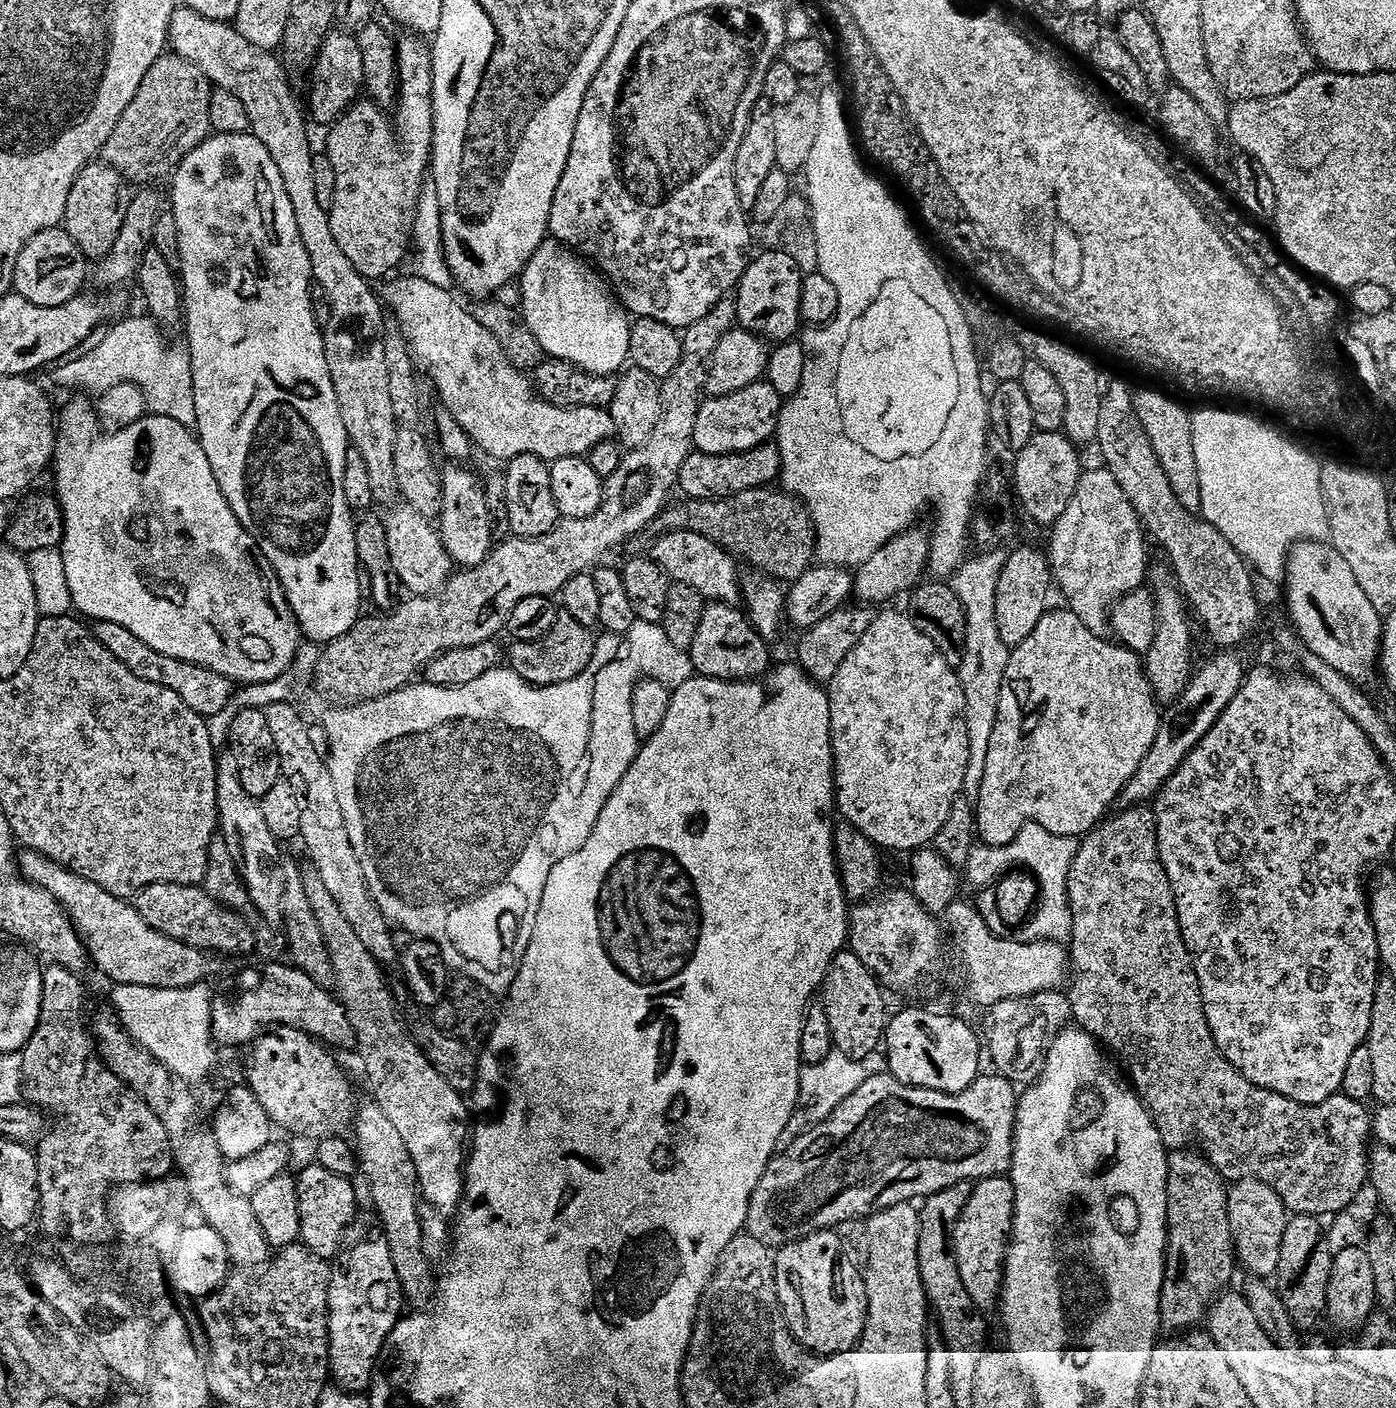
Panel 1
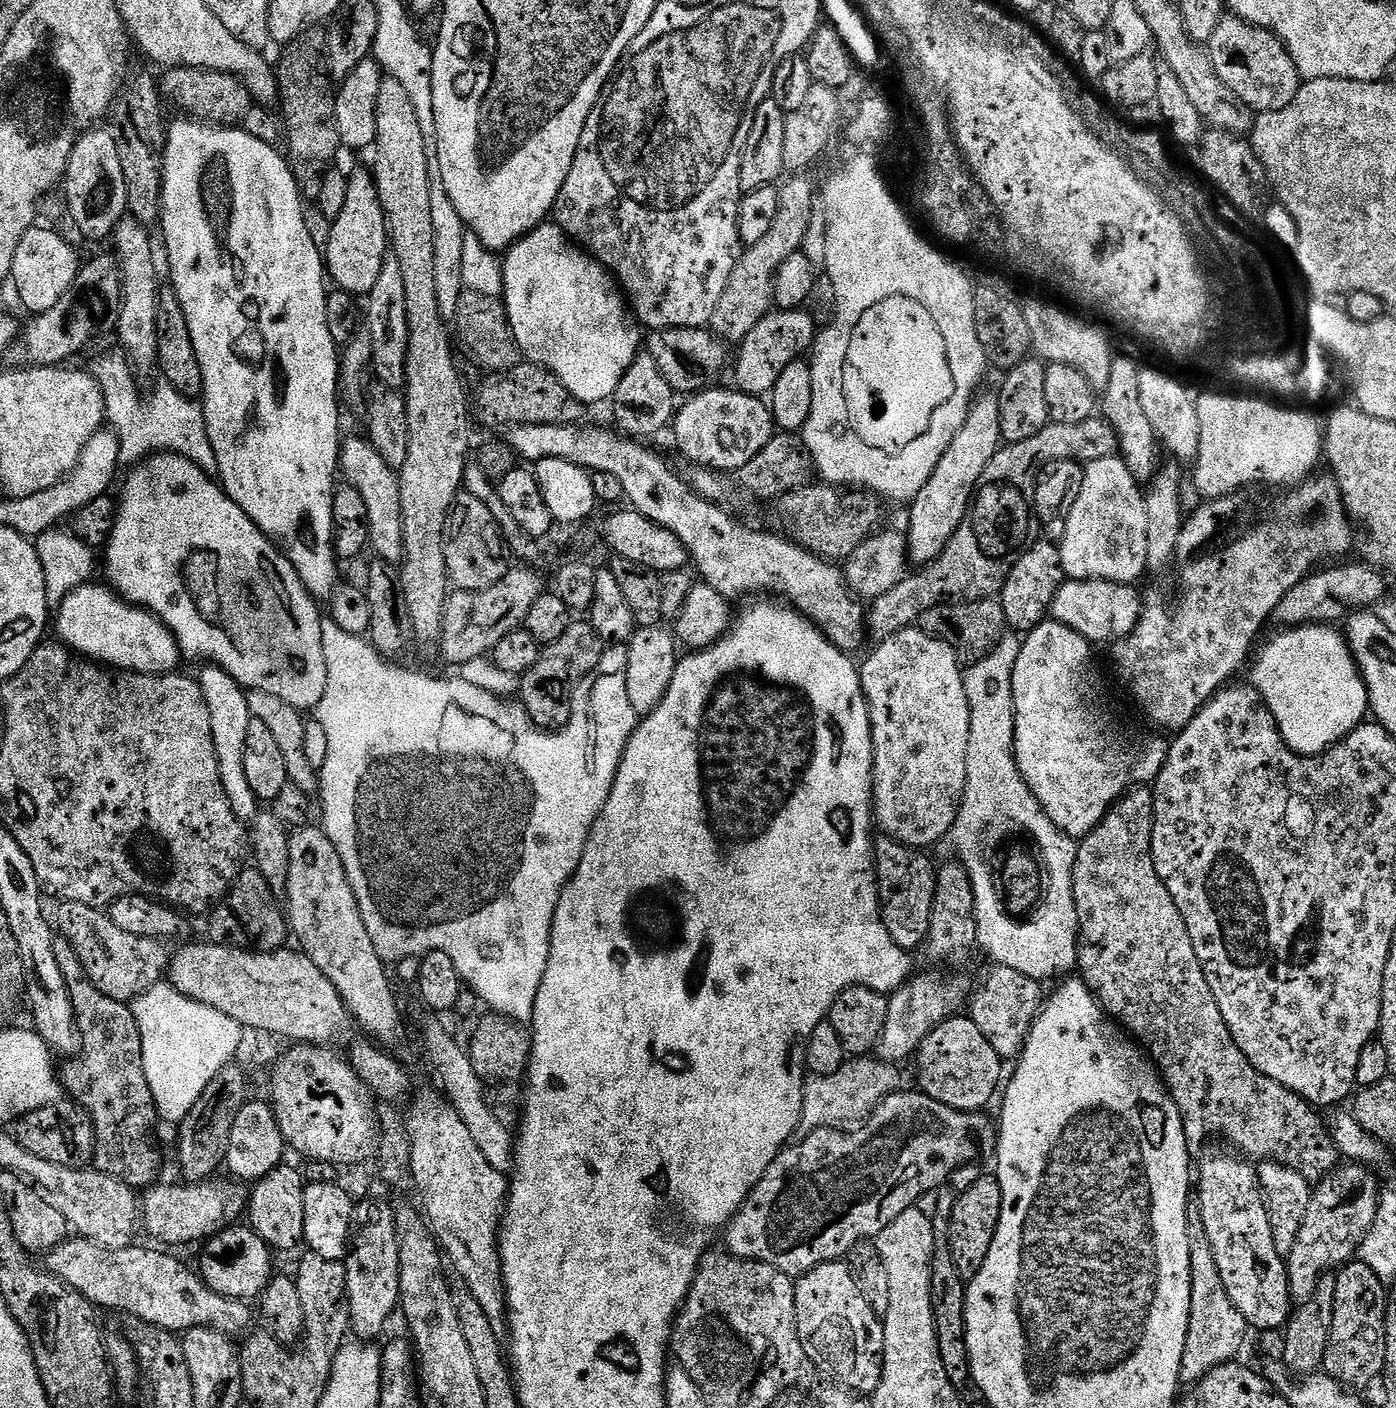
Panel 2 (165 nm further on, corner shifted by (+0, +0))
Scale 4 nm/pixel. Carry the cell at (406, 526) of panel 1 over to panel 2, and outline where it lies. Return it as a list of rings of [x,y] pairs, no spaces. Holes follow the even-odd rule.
[[[352,436],[343,441],[340,450],[339,471],[344,472],[344,480],[349,485],[356,488],[361,494],[366,504],[366,514],[369,518],[369,538],[371,551],[376,551],[375,555],[379,559],[386,561],[388,564],[399,565],[404,559],[403,546],[403,520],[402,520],[402,502],[399,501],[399,479],[397,473],[389,464],[382,462],[378,450],[374,450],[367,439],[359,440],[358,437]]]

